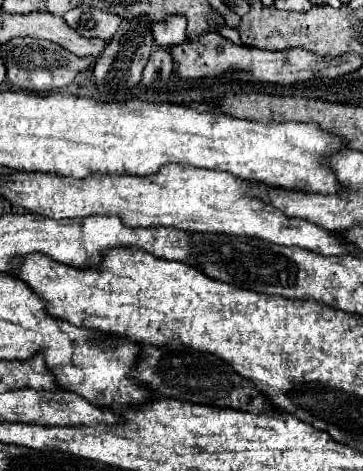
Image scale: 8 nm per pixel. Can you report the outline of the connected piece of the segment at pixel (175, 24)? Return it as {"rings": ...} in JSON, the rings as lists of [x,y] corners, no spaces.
{"rings":[[[171,16],[171,18],[165,18],[163,22],[153,24],[155,44],[177,46],[185,42],[185,28],[187,28],[187,22],[185,18],[179,18],[179,16]]]}

